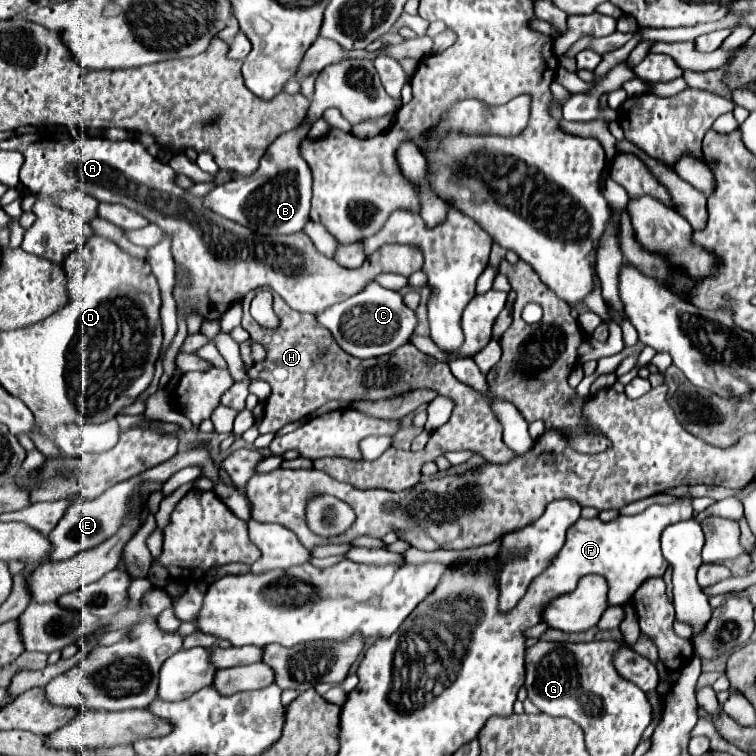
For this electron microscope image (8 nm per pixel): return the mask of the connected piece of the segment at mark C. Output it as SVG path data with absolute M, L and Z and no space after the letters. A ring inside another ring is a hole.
M369 282L355 296L339 304L333 304L323 312L317 312L315 318L323 328L327 328L333 334L337 344L355 358L373 358L393 352L401 344L409 342L409 336L417 326L415 312L403 304L401 294L379 286L377 282ZM343 320L345 320L345 332L343 332Z

